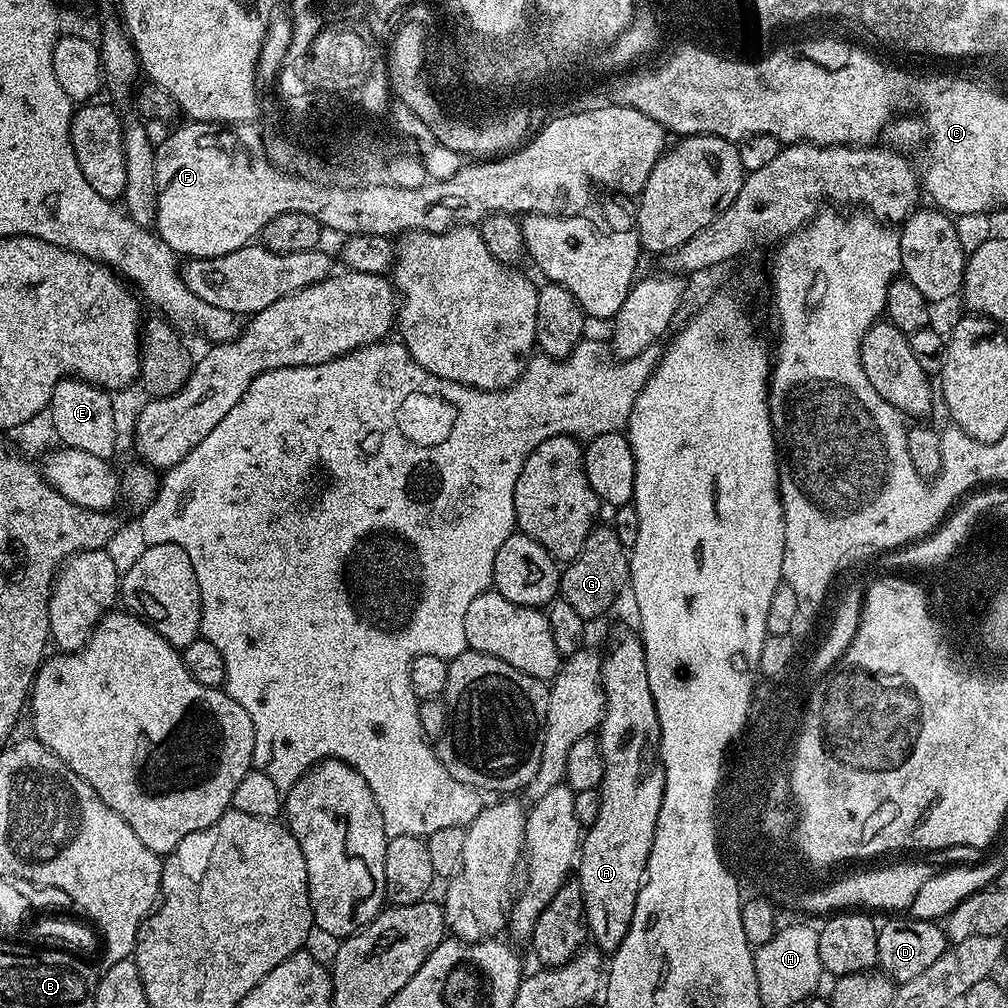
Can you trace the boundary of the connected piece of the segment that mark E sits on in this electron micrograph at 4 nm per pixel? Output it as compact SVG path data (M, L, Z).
M69 378L60 380L54 386L50 415L57 441L63 447L74 450L86 450L86 454L94 454L94 458L111 461L116 452L116 408L107 391L84 380Z

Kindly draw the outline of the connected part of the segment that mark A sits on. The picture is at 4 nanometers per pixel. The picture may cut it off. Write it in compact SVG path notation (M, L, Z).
M620 628L608 640L608 649L603 649L603 659L600 661L600 685L604 687L604 717L600 719L600 727L598 729L598 739L600 742L600 753L604 755L604 781L600 783L600 805L598 806L598 818L583 833L582 843L578 856L578 883L582 890L582 898L584 899L584 922L588 930L591 943L599 948L604 954L611 954L618 950L618 946L622 946L622 938L626 938L626 934L632 925L634 918L634 906L638 902L638 894L640 886L644 882L644 874L648 871L648 855L652 849L654 842L654 834L656 833L656 823L658 822L658 814L660 807L664 801L664 763L660 760L660 723L658 722L658 710L654 706L654 694L650 694L650 678L646 674L646 662L644 661L644 643L640 641L639 635L635 631L632 632L628 628Z

